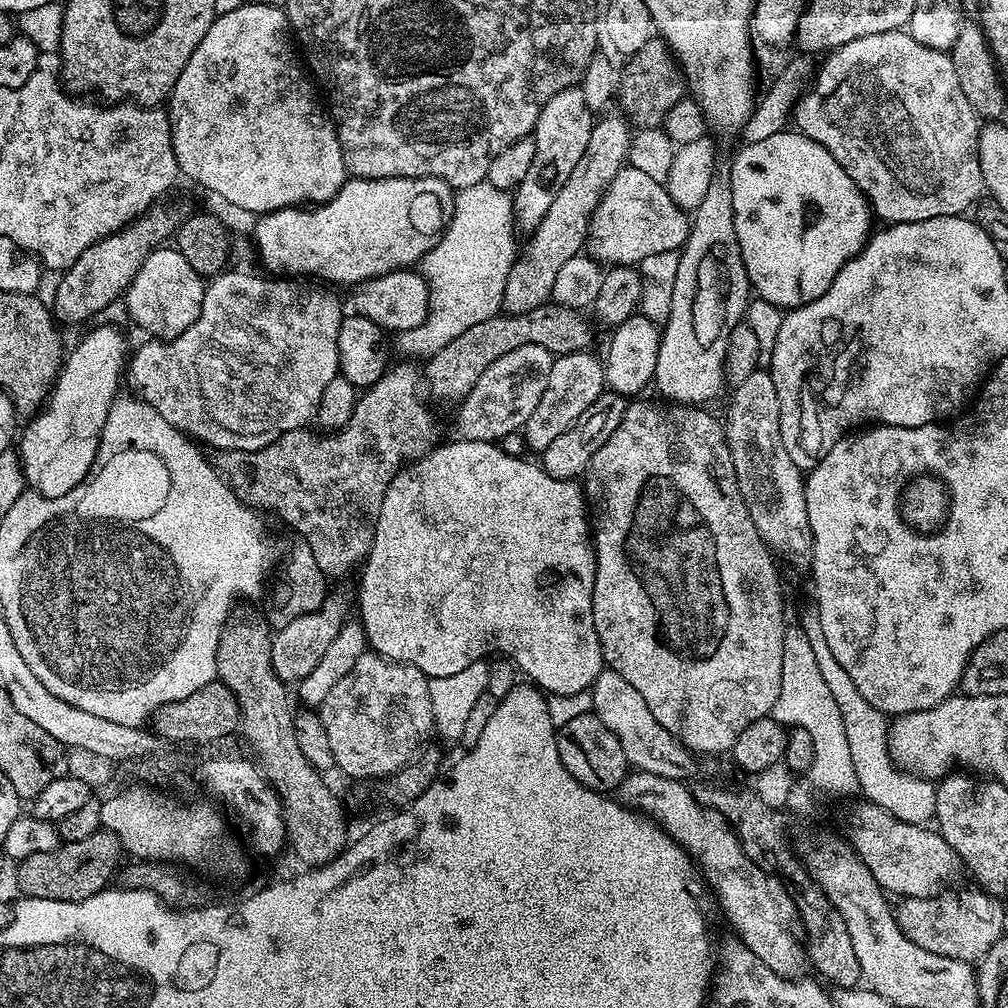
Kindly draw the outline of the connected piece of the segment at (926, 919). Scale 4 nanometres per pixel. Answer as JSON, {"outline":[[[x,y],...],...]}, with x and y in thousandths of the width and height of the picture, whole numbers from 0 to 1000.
{"outline":[[[965,882],[931,889],[900,890],[888,906],[889,913],[903,935],[915,938],[915,942],[935,946],[935,950],[969,955],[997,928],[998,905],[989,888]]]}

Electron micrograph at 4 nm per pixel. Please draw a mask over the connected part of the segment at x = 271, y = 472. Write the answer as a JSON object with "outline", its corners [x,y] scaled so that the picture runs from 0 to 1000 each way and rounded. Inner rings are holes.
{"outline":[[[397,359],[401,361],[390,360],[382,369],[381,374],[375,379],[371,379],[371,383],[367,383],[354,396],[351,407],[347,411],[347,419],[343,419],[338,425],[326,428],[321,433],[313,433],[312,430],[306,429],[305,424],[297,425],[296,427],[288,427],[284,431],[280,431],[272,438],[268,438],[268,442],[260,442],[260,446],[222,446],[217,449],[218,453],[213,453],[212,463],[215,468],[221,472],[222,476],[232,486],[234,493],[242,500],[255,506],[263,506],[267,504],[270,508],[275,508],[292,527],[295,528],[297,535],[301,539],[308,542],[308,546],[312,550],[312,558],[315,558],[315,562],[320,565],[322,571],[332,573],[332,571],[341,571],[344,567],[352,568],[354,564],[360,561],[365,555],[365,547],[371,538],[371,526],[375,518],[375,506],[379,506],[379,494],[383,494],[383,482],[387,482],[387,478],[395,471],[398,464],[402,463],[403,457],[406,454],[416,454],[422,452],[424,448],[429,447],[435,439],[433,434],[433,413],[427,406],[421,402],[422,394],[419,392],[419,369],[415,364],[412,365],[412,360]]]}

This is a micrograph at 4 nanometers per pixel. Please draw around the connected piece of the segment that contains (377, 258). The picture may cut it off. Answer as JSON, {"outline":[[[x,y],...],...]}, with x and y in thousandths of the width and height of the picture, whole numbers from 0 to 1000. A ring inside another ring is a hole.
{"outline":[[[346,177],[341,180],[335,192],[331,192],[331,196],[327,196],[322,202],[281,206],[275,210],[261,211],[254,222],[254,250],[258,253],[259,260],[267,266],[267,271],[352,284],[360,282],[362,278],[368,278],[371,274],[404,267],[420,258],[443,226],[448,215],[449,201],[450,188],[435,177]]]}

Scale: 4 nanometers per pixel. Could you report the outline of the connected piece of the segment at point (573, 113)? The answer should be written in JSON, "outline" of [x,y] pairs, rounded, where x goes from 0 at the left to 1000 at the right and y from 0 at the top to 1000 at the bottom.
{"outline":[[[574,85],[558,89],[558,93],[550,93],[542,105],[538,105],[538,113],[534,113],[534,121],[530,132],[530,161],[526,161],[526,169],[522,177],[510,188],[510,206],[520,218],[534,220],[546,208],[546,202],[558,188],[558,181],[565,177],[573,157],[581,149],[581,141],[585,141],[589,112],[581,105],[581,97]]]}

